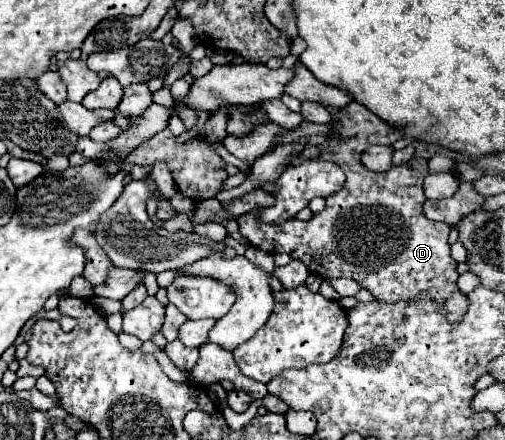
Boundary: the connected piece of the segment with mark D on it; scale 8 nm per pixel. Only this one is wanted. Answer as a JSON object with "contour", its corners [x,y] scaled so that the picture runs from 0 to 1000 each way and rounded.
{"contour":[[[693,232],[650,286],[669,314],[646,314],[642,327],[630,327],[638,341],[630,359],[653,364],[681,386],[681,427],[650,445],[646,473],[610,505],[574,495],[558,509],[527,509],[511,500],[519,473],[499,477],[467,495],[475,532],[511,568],[531,577],[566,573],[578,586],[594,586],[606,609],[634,632],[697,632],[752,686],[816,682],[836,664],[871,673],[867,700],[891,736],[907,736],[927,705],[927,677],[903,655],[907,618],[887,555],[891,514],[848,500],[836,482],[844,455],[836,414],[848,395],[848,368],[816,359],[760,395],[725,386],[713,368],[721,341],[743,327],[776,330],[800,305],[788,291],[760,282],[717,236]]]}

